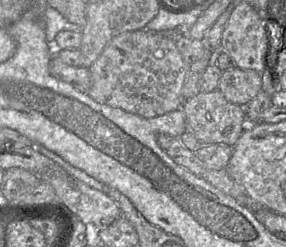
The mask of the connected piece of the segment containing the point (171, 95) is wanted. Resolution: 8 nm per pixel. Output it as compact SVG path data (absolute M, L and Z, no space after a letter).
M137 30L114 37L99 58L89 67L92 86L88 92L97 103L120 108L145 118L161 116L182 107L182 88L189 71L188 65L176 46L176 37L186 33Z

